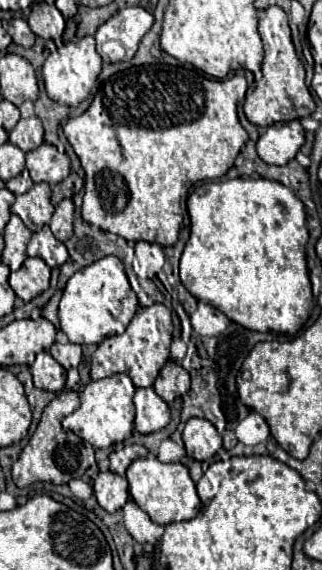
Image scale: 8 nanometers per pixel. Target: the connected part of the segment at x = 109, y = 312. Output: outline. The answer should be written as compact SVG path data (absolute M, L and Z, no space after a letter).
M105 256L69 278L59 302L59 324L71 342L99 344L109 336L125 332L137 308L139 302L123 270L123 262L117 256Z

